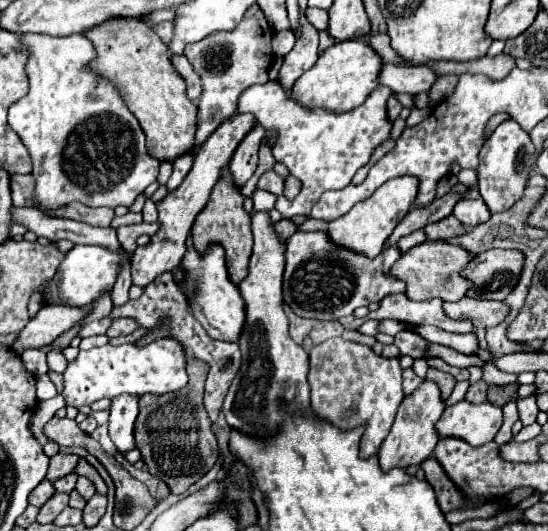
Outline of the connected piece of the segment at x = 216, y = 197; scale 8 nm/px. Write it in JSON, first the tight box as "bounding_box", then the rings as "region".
{"bounding_box":[191,167,253,285],"region":[[[229,167],[221,169],[221,177],[219,183],[213,187],[211,197],[207,201],[207,205],[203,207],[203,211],[197,215],[193,229],[191,229],[191,237],[193,237],[193,245],[195,249],[205,249],[209,243],[221,243],[225,249],[225,261],[227,261],[227,271],[229,271],[229,279],[237,285],[239,279],[243,279],[243,275],[247,275],[247,263],[251,257],[251,247],[253,247],[253,235],[251,235],[251,217],[249,213],[243,209],[243,195],[241,189],[235,187],[233,175],[229,171]]]}

